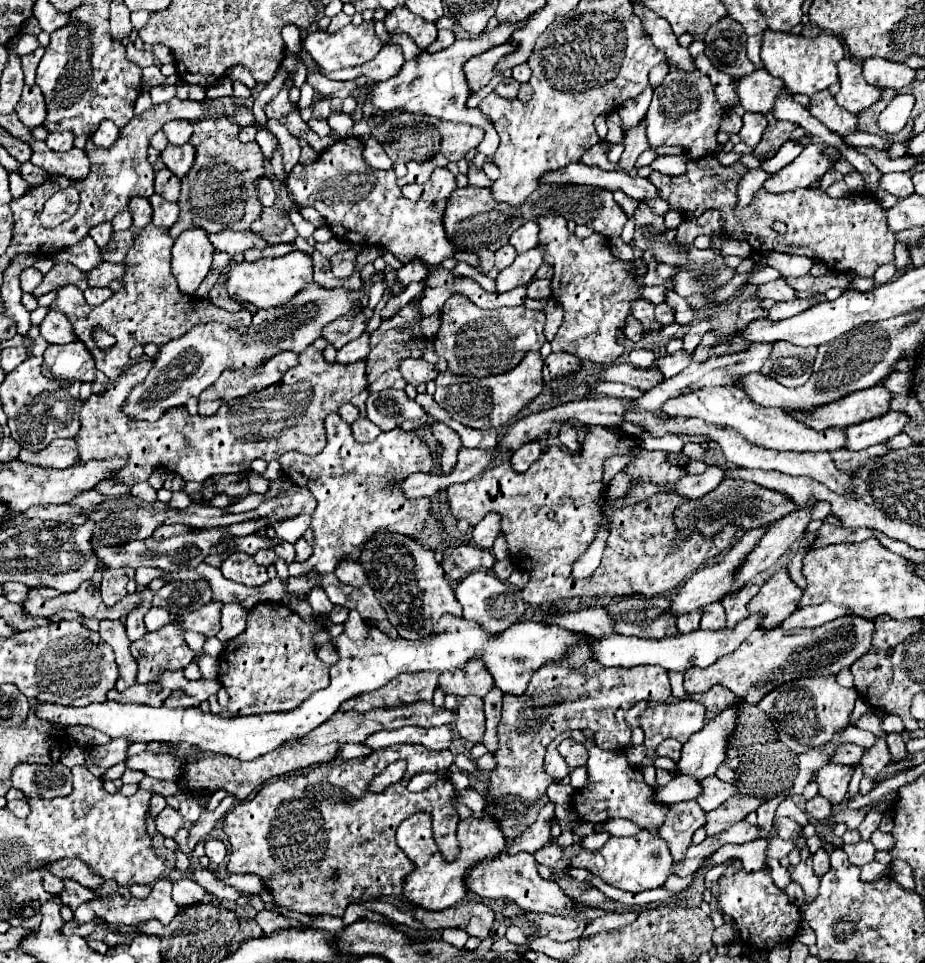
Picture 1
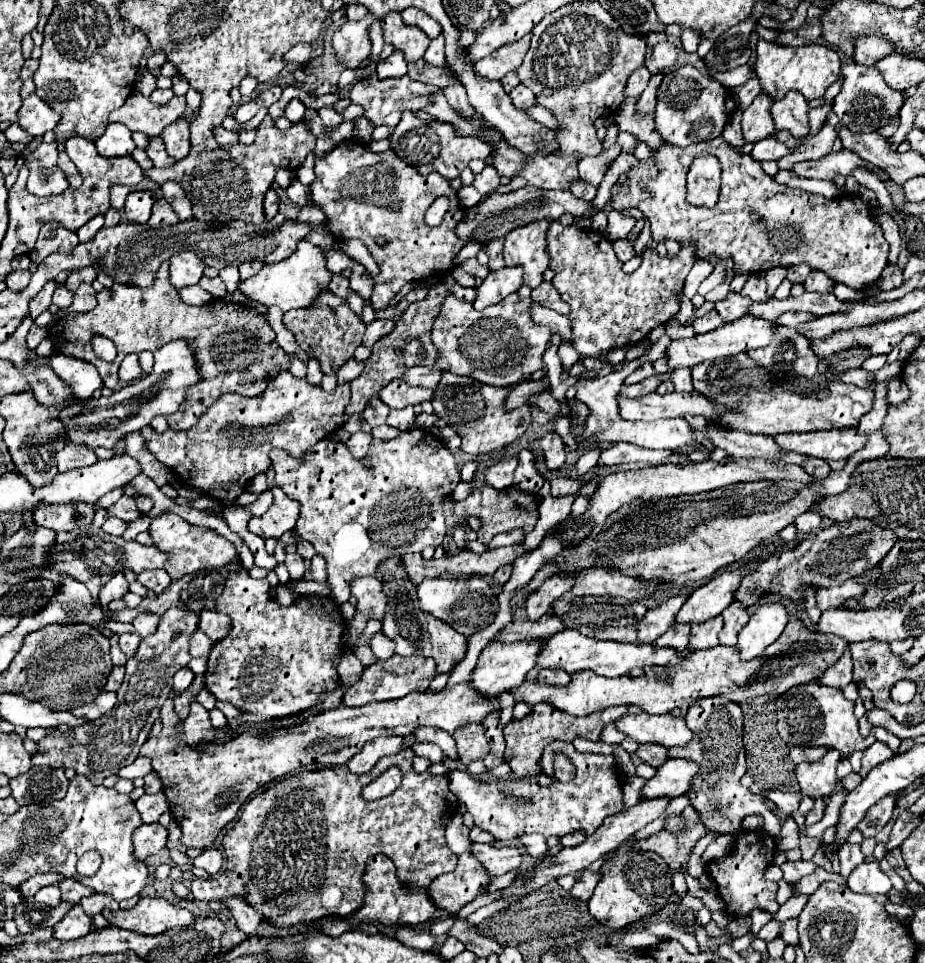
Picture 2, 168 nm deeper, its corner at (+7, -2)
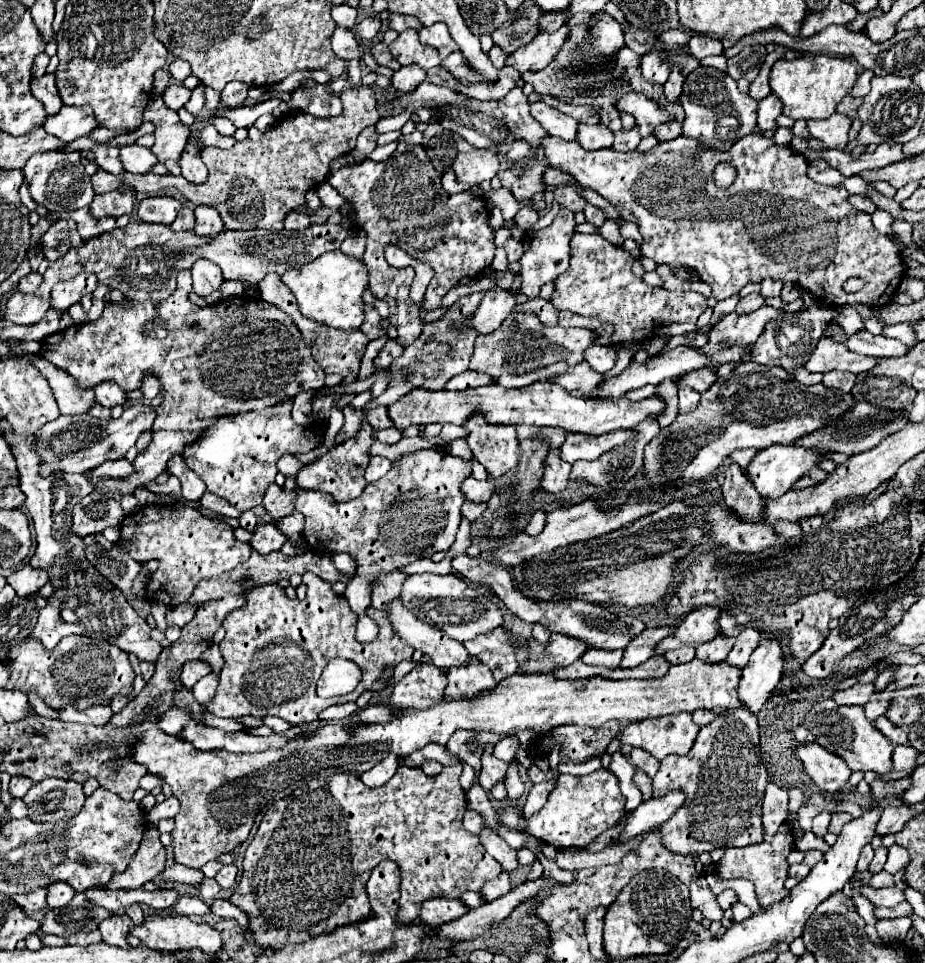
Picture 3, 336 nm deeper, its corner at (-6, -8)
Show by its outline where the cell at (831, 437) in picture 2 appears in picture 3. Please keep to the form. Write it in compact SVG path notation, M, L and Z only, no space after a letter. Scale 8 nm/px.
M787 444L787 446L771 446L771 448L765 448L765 450L759 450L755 454L755 458L749 462L749 466L745 468L745 474L747 474L747 480L751 480L751 484L755 486L755 490L761 494L761 496L783 496L807 470L811 470L821 458L825 456L819 456L815 454L813 450L805 450L805 448L797 448L793 444Z

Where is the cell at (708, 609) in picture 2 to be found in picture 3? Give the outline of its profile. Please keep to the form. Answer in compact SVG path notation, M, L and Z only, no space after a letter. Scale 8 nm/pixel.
M713 606L707 608L697 608L691 614L687 614L675 628L675 632L667 638L661 640L661 644L657 644L657 652L659 656L663 656L669 650L681 648L681 644L687 646L697 646L703 642L709 642L717 636L719 628L717 628L717 616L719 610Z

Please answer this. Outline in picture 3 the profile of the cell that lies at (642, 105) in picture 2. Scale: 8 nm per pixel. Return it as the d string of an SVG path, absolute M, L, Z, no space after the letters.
M673 66L671 74L669 74L669 80L665 82L665 98L669 102L677 102L677 98L681 96L683 82L685 82L685 74L681 72L679 66Z

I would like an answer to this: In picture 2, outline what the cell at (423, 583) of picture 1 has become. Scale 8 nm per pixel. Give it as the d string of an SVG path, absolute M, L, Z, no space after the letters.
M400 556L386 558L378 566L378 578L382 580L382 590L388 596L388 610L382 620L384 634L396 642L396 654L400 656L430 656L436 660L436 672L448 672L454 664L458 664L468 646L468 638L458 634L446 622L432 618L432 614L424 614L420 610L416 598L416 584L408 582L408 574L404 574L404 566L400 566Z

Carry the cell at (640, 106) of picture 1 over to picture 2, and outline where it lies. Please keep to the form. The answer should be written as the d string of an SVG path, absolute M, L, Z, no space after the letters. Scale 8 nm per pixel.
M642 66L642 68L638 68L636 72L632 72L632 76L628 78L626 88L624 88L624 92L626 92L626 100L628 100L628 98L638 98L638 96L644 92L648 80L650 80L650 72L648 72L648 68Z

